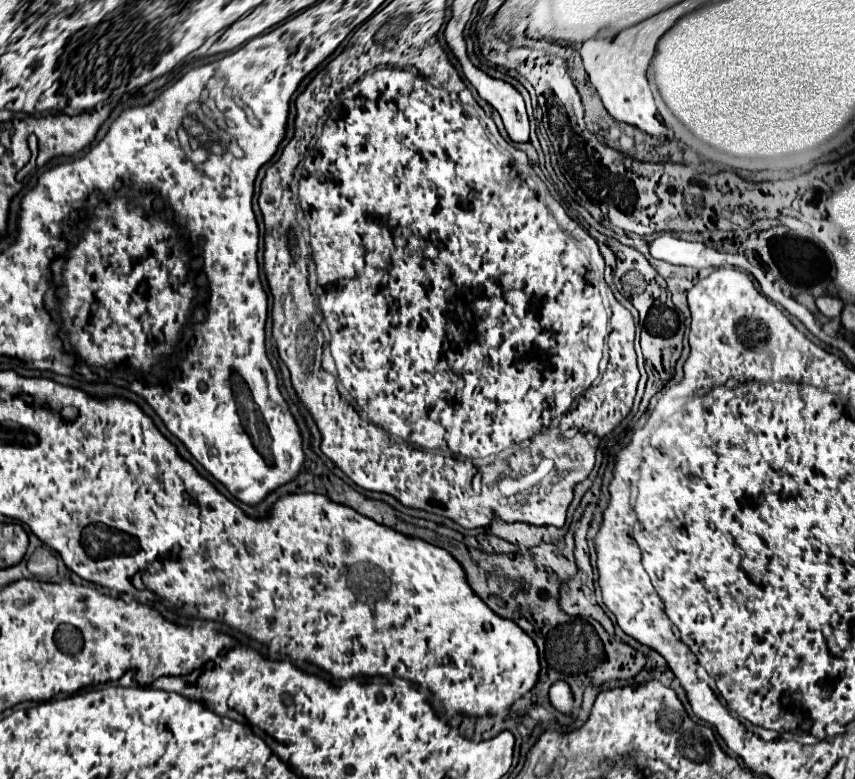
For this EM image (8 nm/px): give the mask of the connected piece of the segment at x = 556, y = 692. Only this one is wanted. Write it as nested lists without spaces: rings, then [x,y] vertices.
[[[556,682],[550,688],[550,702],[562,714],[572,712],[572,694],[570,694],[570,688],[568,688],[566,682]]]

